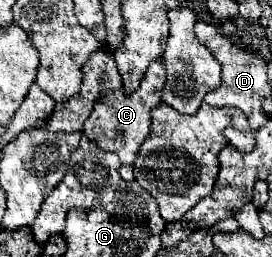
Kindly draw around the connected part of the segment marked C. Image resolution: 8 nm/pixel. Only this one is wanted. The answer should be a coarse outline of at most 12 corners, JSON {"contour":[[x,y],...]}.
{"contour":[[152,61],[140,87],[102,93],[84,133],[134,163],[160,105],[166,69]]}

